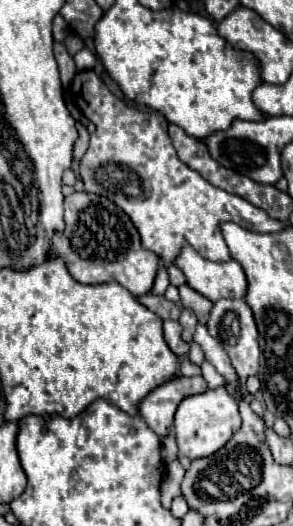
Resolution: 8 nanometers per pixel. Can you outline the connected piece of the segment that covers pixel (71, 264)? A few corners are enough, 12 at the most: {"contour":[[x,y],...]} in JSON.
{"contour":[[66,196],[52,246],[74,280],[150,292],[158,256],[124,210]]}

